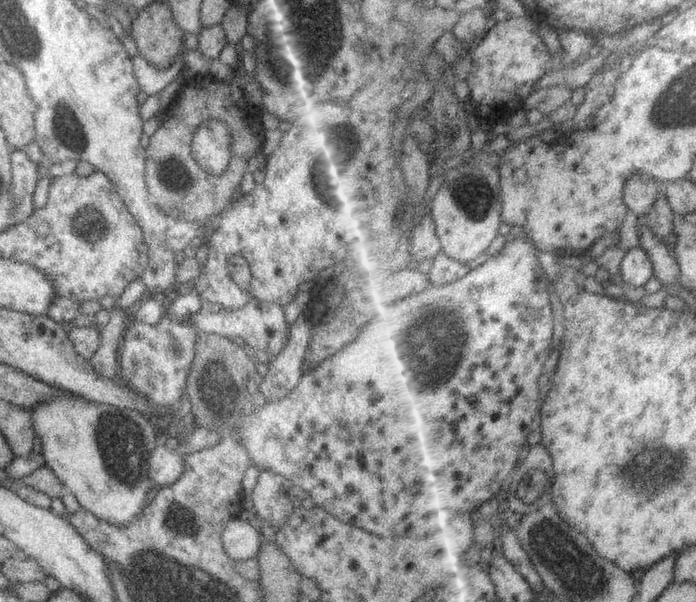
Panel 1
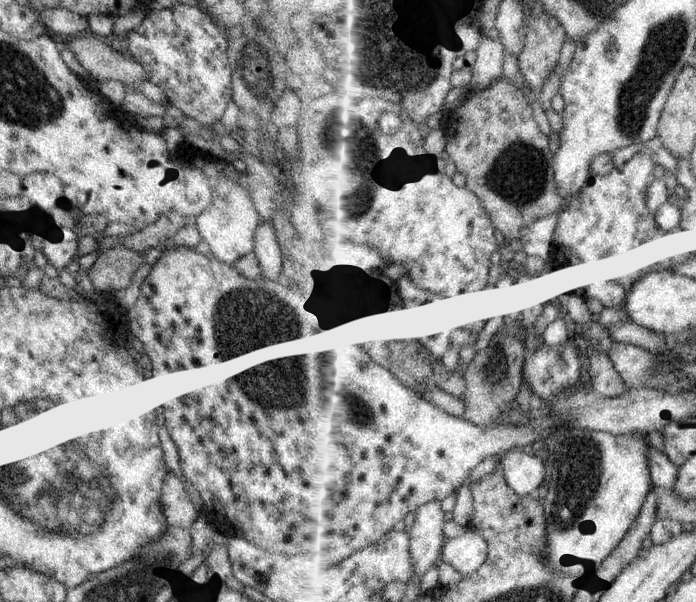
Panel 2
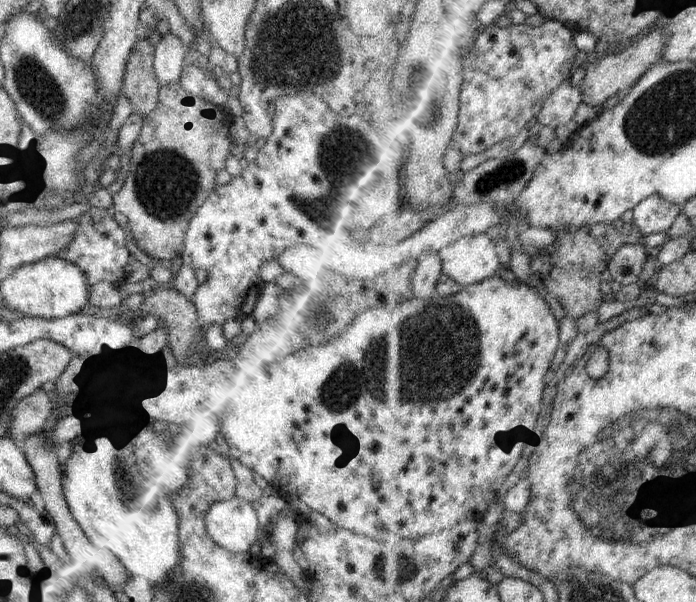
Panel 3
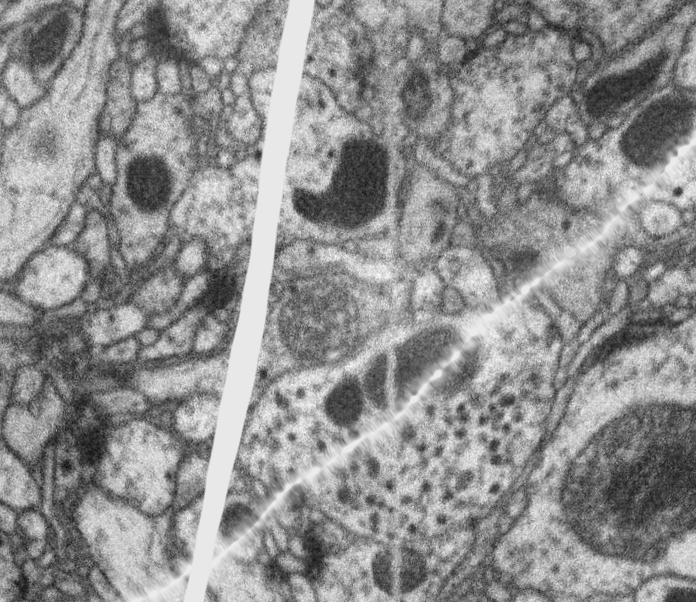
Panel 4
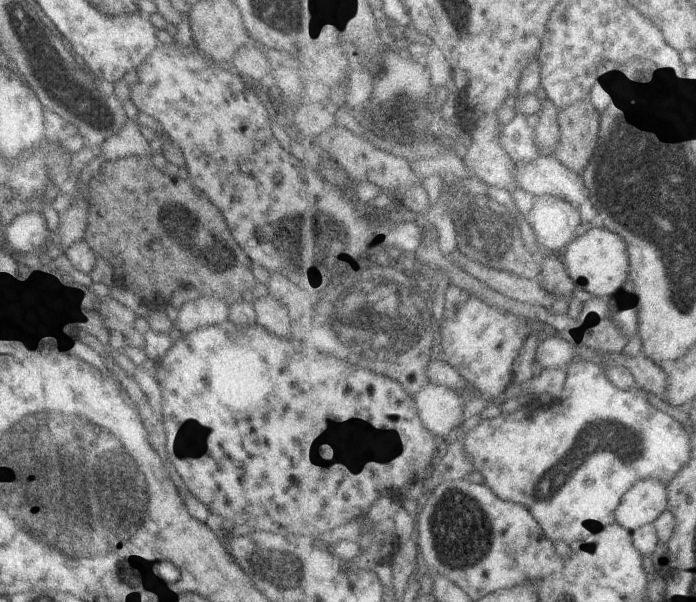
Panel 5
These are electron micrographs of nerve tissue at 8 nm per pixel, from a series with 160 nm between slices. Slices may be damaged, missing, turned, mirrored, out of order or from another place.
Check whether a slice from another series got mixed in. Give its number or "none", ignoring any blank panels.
none

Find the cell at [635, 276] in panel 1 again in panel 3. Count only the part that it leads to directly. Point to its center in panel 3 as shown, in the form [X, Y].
[626, 268]

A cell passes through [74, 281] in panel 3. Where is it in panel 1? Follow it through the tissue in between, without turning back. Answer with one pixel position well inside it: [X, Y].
[1, 283]

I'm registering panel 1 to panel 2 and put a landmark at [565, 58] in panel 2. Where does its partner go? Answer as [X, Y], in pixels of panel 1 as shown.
[127, 67]

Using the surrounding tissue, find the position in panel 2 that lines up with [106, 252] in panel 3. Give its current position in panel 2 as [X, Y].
[581, 245]

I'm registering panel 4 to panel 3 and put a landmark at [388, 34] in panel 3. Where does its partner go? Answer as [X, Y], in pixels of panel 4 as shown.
[394, 34]

